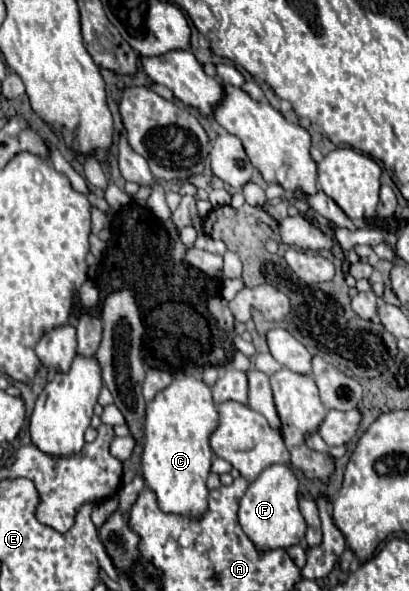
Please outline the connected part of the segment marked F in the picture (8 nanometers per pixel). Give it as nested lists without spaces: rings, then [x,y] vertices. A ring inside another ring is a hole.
[[[270,465],[256,481],[250,483],[248,491],[240,499],[238,523],[258,549],[286,549],[304,539],[306,523],[298,511],[298,479],[290,465]]]

